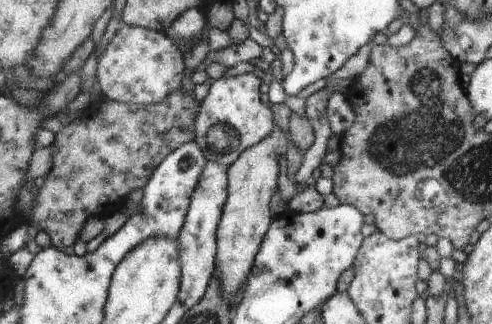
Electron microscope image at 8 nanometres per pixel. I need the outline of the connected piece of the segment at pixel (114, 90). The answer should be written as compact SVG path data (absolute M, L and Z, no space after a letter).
M124 22L98 61L97 74L103 94L122 103L150 105L161 102L181 87L186 68L184 58L171 32L136 27Z

